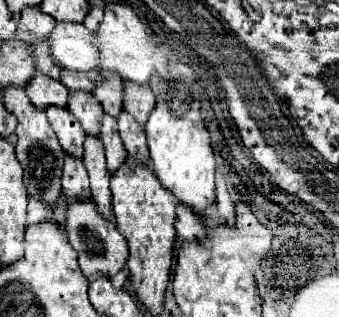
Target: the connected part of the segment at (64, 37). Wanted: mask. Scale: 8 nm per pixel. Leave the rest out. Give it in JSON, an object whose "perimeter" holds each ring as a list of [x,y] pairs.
{"perimeter":[[[57,21],[49,39],[51,55],[59,67],[71,71],[89,71],[99,67],[97,37],[83,23]]]}

